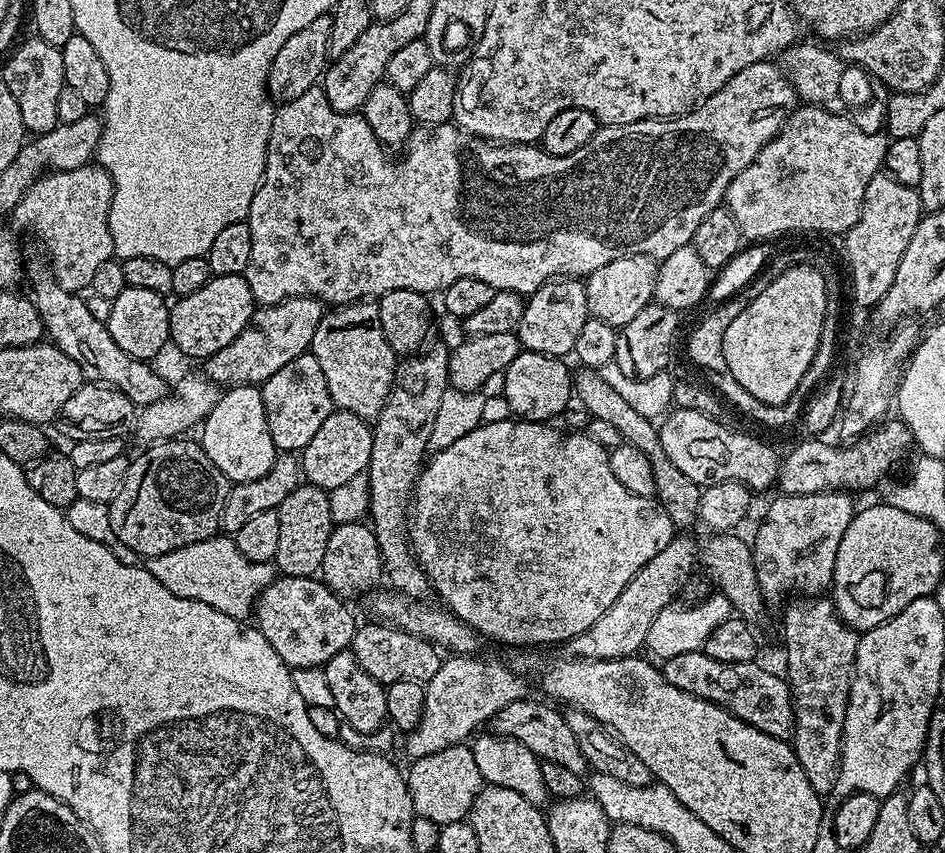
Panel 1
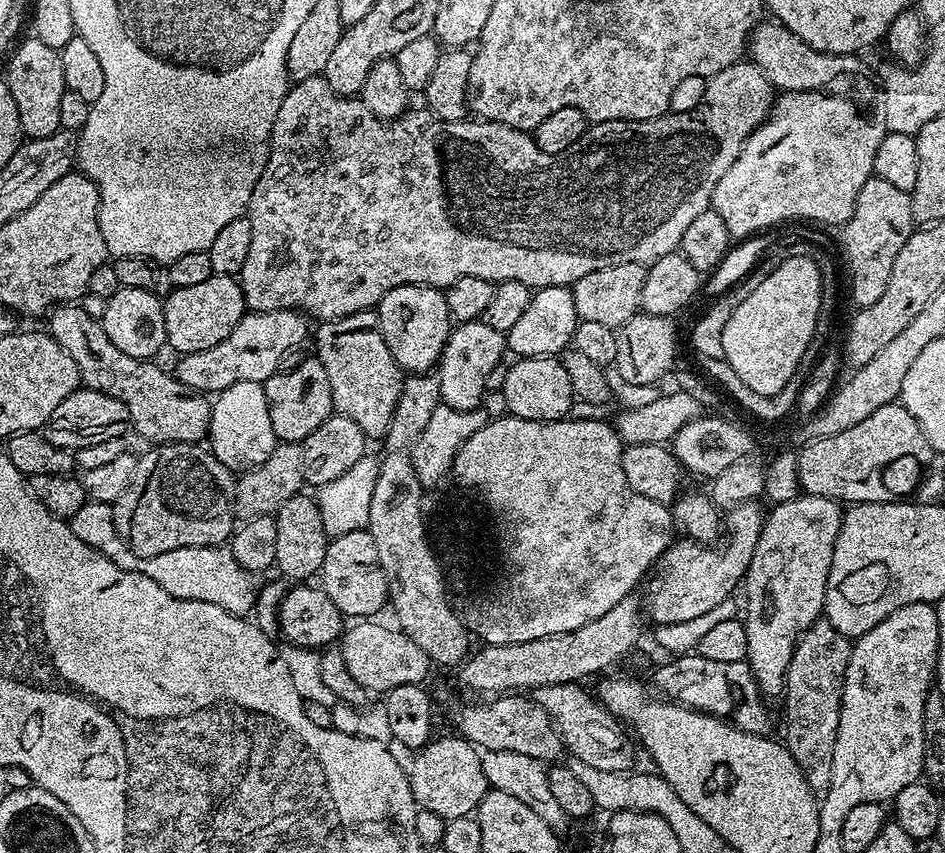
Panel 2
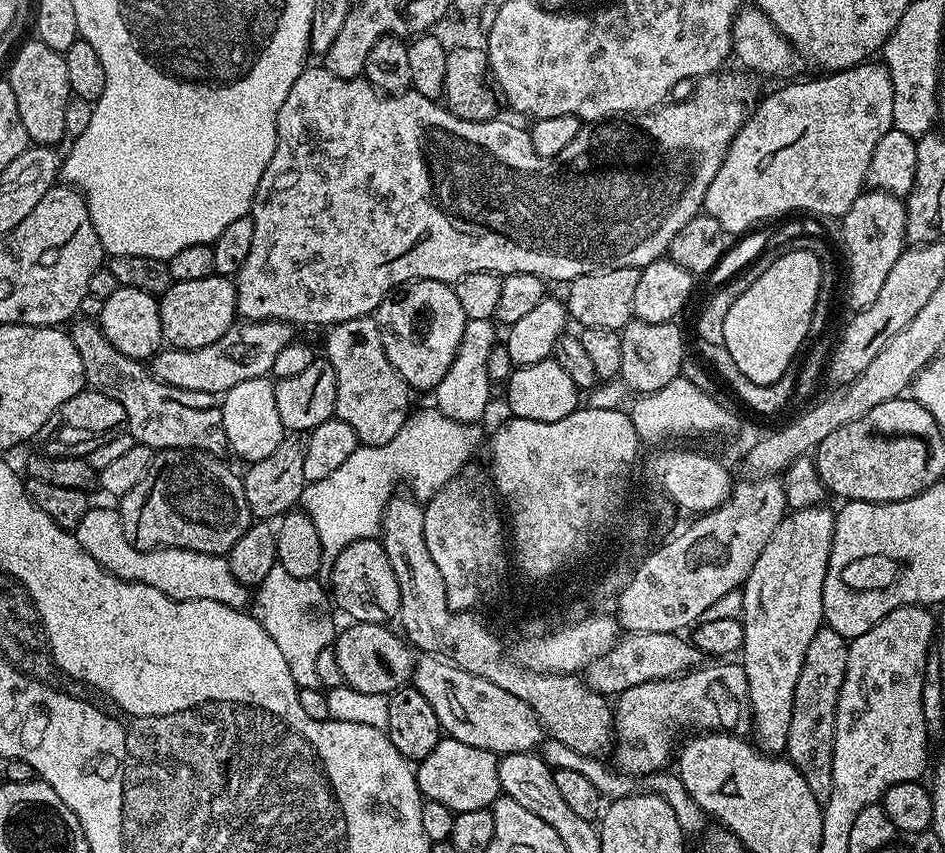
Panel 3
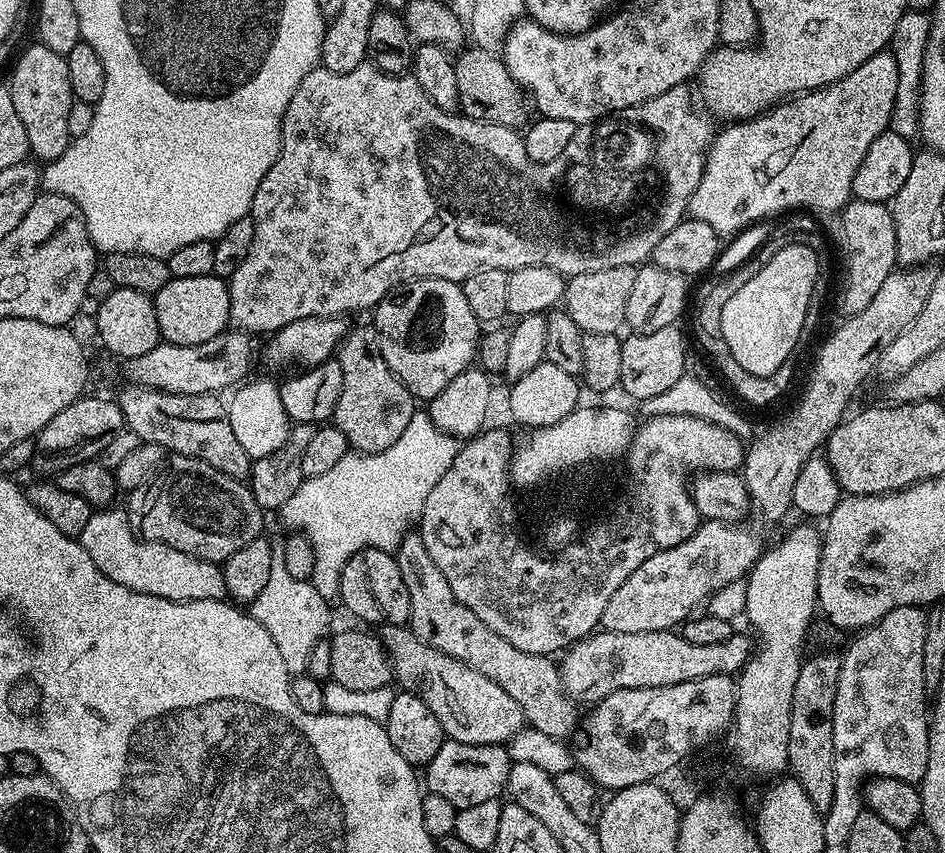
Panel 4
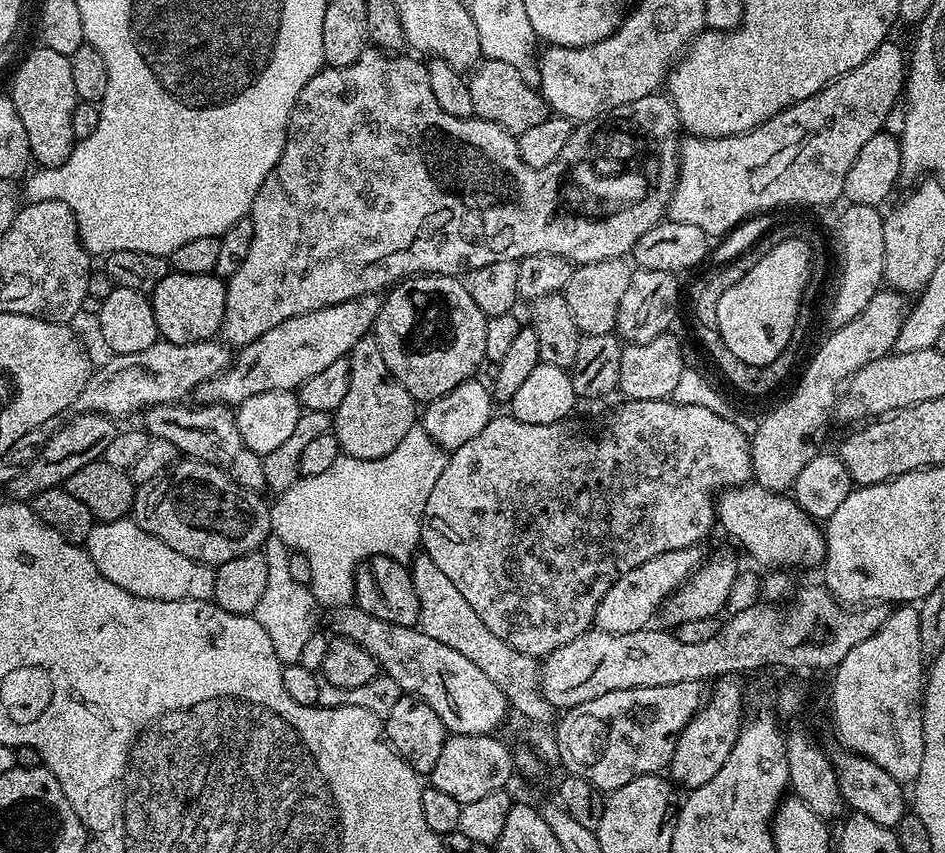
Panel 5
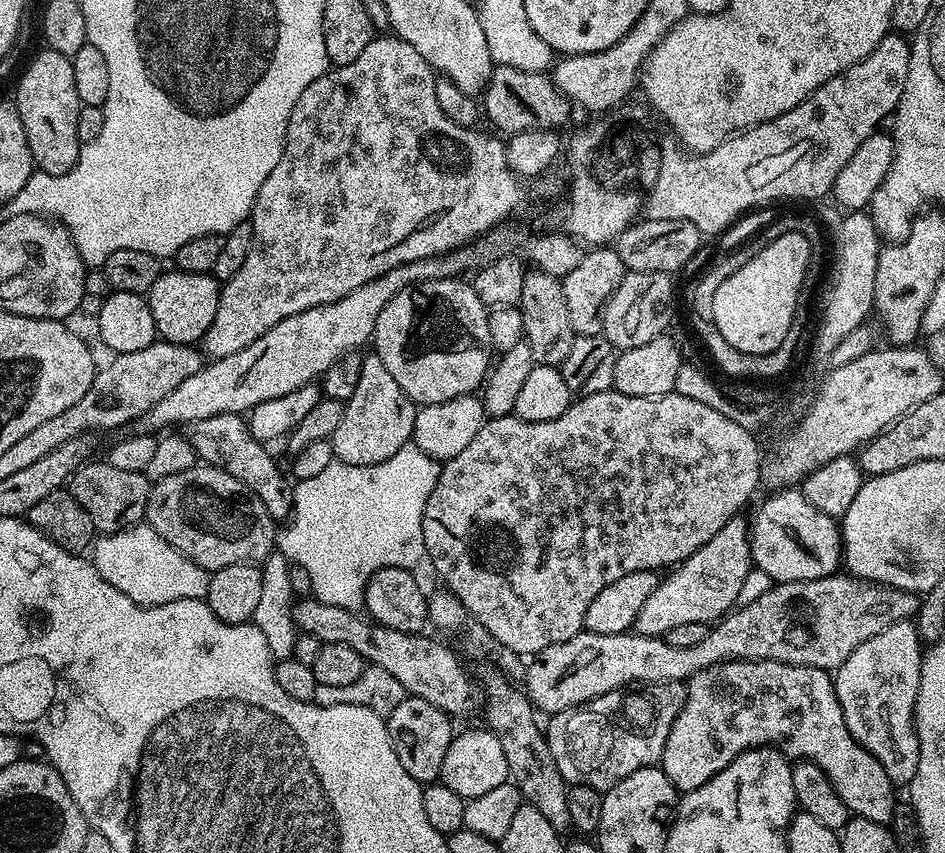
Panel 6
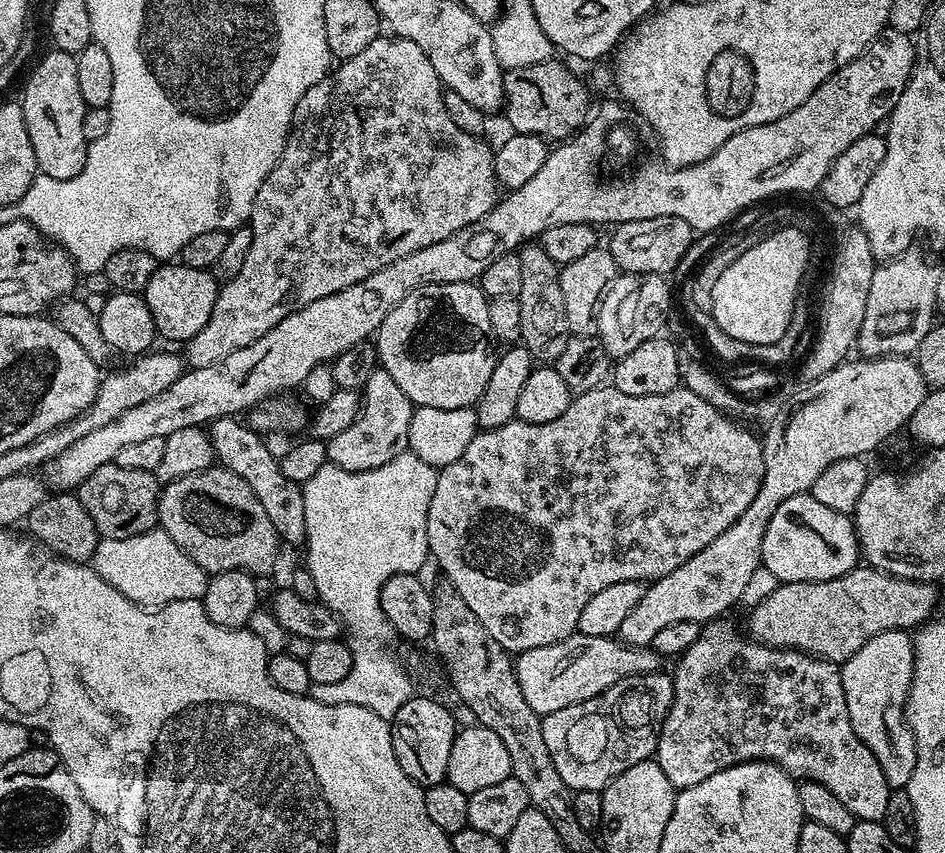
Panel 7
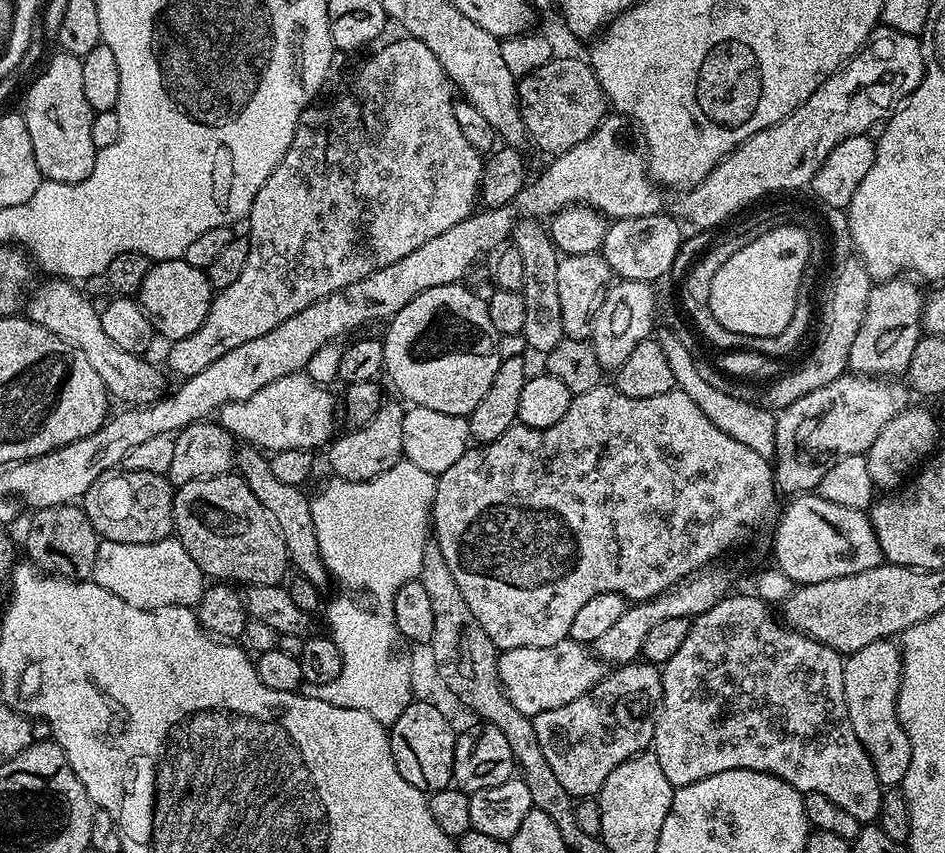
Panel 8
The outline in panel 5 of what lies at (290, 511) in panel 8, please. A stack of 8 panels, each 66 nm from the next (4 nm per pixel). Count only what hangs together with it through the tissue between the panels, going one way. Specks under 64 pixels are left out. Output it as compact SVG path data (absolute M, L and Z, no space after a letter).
M187 403L156 404L153 408L143 413L142 427L153 440L165 440L170 446L176 448L177 453L193 460L201 460L207 464L214 464L221 468L234 482L238 482L243 488L260 490L264 488L264 475L262 474L263 459L246 442L242 442L242 434L238 434L238 422L236 413L227 404L201 404L187 408Z

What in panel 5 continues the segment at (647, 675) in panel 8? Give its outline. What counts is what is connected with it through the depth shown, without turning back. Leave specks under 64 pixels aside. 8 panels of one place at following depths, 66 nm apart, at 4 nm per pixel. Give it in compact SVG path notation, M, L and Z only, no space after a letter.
M674 682L670 686L642 686L641 688L631 688L630 690L610 690L606 694L602 694L602 698L594 698L590 702L567 709L561 715L564 717L561 718L560 725L554 728L556 745L558 746L558 754L560 755L558 761L559 767L564 767L563 771L569 776L584 778L592 783L594 787L599 788L604 794L626 786L626 782L634 782L634 778L638 778L639 776L655 776L663 773L672 760L672 755L676 749L676 740L690 722L690 718L694 718L694 714L701 706L702 692L700 696L700 690L702 690L701 682Z

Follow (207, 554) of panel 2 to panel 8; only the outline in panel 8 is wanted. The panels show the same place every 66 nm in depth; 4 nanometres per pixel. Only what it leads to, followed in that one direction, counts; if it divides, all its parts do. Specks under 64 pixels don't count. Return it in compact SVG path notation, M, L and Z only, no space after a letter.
M175 538L150 542L149 544L127 544L101 540L98 554L94 558L91 579L98 586L118 594L122 602L135 608L150 610L166 606L182 606L195 609L206 587L206 577L198 562L186 554L180 541Z

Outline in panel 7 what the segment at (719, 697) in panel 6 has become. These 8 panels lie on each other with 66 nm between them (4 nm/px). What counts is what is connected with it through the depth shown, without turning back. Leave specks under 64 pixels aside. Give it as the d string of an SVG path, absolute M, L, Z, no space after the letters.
M728 618L705 623L694 646L675 661L676 672L671 673L674 698L660 728L654 757L656 764L662 766L662 774L679 790L698 786L710 774L735 764L768 760L786 769L797 782L822 782L857 820L883 821L893 789L886 782L886 774L882 774L882 766L878 766L878 758L870 754L858 734L854 734L854 726L850 726L839 667L831 660L820 660L794 648L771 648L749 638L741 629L740 632Z

